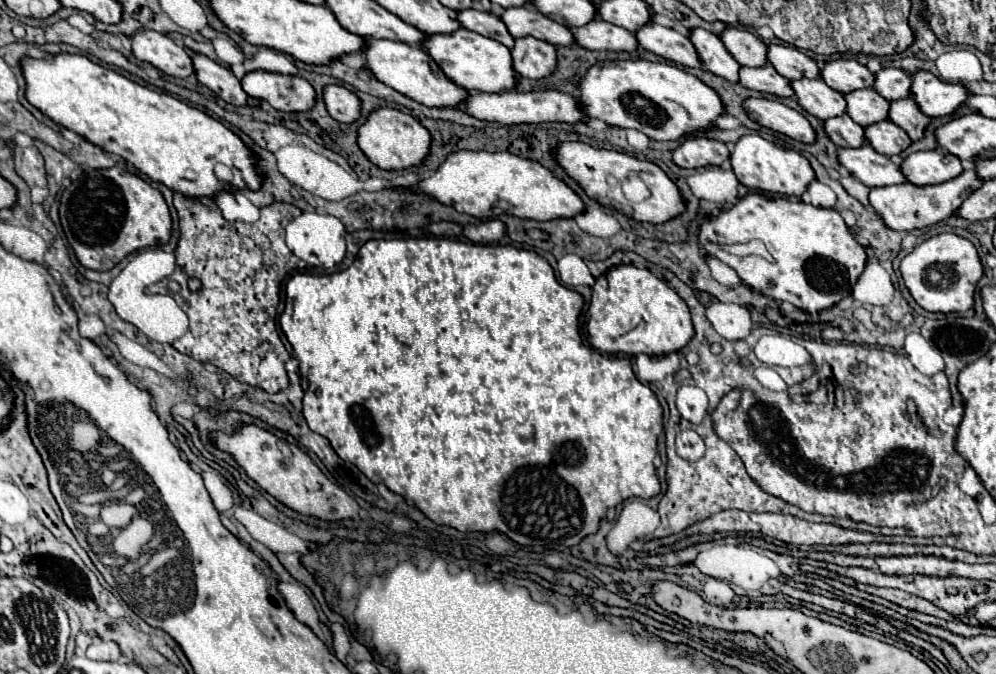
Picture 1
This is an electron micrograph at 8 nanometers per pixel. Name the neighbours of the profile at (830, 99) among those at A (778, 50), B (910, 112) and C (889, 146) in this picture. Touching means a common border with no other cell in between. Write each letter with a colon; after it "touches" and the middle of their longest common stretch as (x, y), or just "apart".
A: touches (805, 77)
B: apart
C: apart

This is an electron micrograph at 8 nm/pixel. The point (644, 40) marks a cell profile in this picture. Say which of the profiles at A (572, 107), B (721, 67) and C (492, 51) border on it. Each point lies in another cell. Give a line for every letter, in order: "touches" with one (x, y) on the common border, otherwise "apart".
A: apart
B: touches (695, 49)
C: apart

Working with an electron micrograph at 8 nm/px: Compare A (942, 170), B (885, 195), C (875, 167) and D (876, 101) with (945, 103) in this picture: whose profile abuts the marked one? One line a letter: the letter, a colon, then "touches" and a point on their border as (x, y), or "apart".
A: apart
B: apart
C: apart
D: apart

